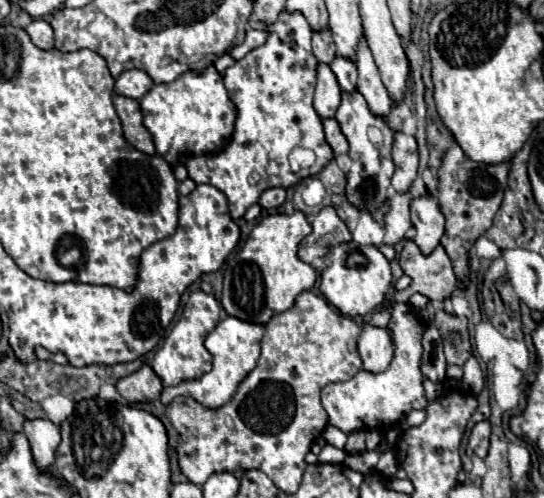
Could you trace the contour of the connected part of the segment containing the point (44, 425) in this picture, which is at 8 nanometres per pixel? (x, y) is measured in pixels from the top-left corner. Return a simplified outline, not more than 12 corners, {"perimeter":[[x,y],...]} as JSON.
{"perimeter":[[43,418],[27,420],[23,432],[37,466],[53,468],[59,428]]}

